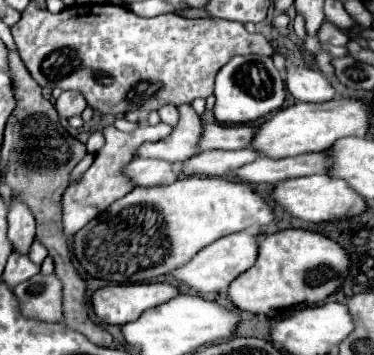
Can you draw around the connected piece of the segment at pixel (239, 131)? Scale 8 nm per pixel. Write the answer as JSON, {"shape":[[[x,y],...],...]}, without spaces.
{"shape":[[[204,124],[198,148],[200,150],[238,150],[250,142],[254,128],[250,126],[224,126],[224,124]]]}

